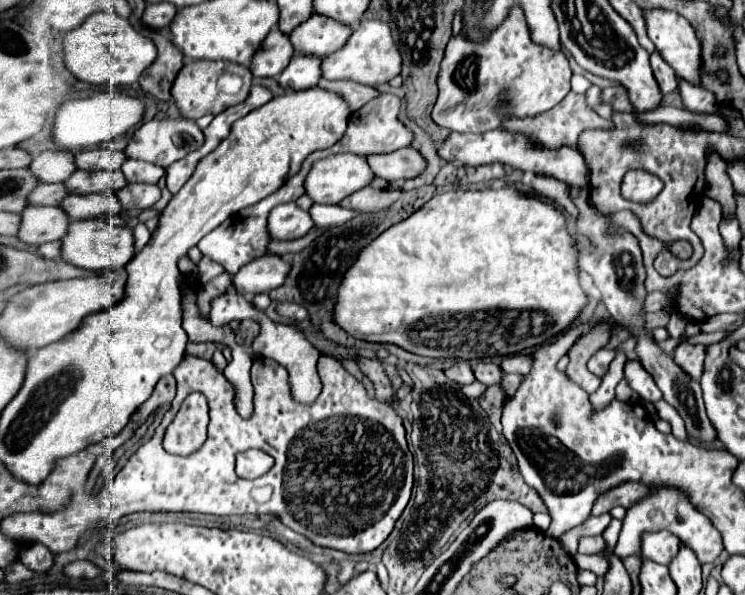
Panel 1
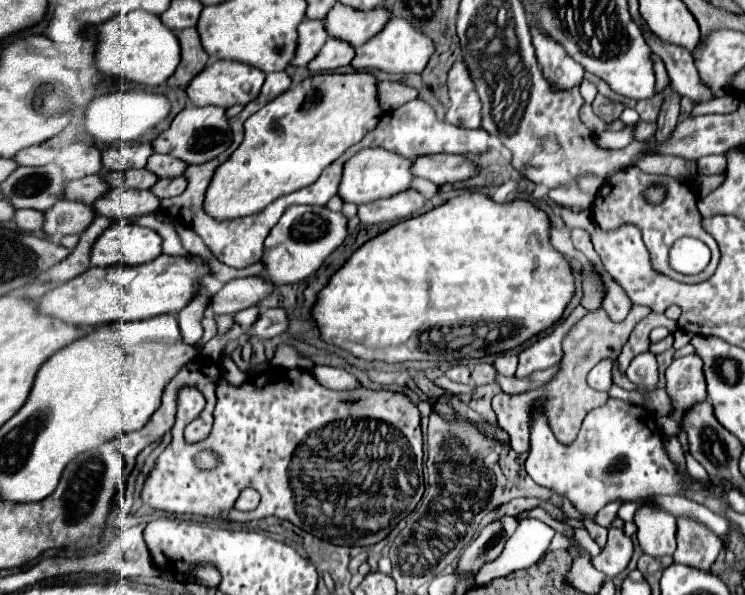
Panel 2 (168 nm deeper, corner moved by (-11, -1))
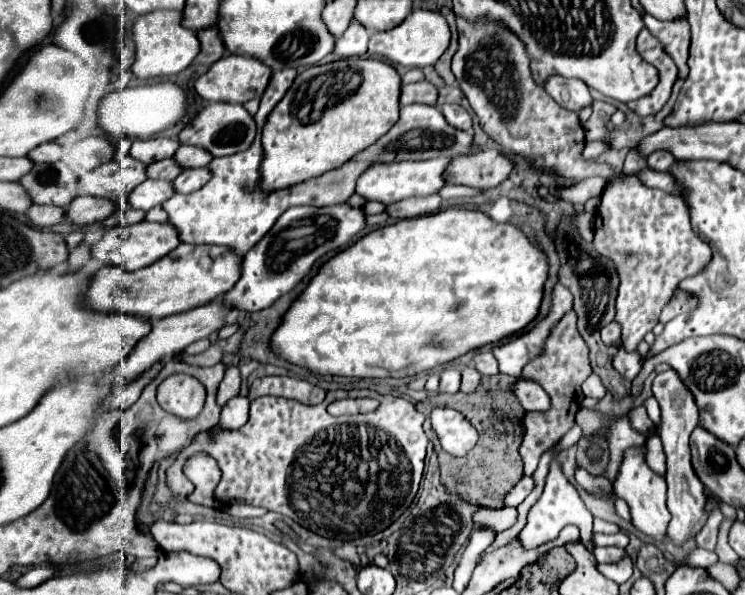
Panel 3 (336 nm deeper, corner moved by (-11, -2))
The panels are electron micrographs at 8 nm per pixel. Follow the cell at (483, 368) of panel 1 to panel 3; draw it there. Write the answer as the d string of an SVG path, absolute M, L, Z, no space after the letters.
M465 367L465 369L461 371L461 375L463 375L463 379L461 379L459 391L461 391L461 393L473 393L475 387L479 385L481 375L479 375L477 369L473 369L473 367Z

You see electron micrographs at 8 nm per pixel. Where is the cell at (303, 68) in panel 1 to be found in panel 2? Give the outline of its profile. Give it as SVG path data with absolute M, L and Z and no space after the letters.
M329 38L327 44L321 48L321 52L315 56L315 60L311 60L311 64L307 68L311 74L337 72L337 70L347 68L351 64L353 56L355 56L355 50L347 42Z

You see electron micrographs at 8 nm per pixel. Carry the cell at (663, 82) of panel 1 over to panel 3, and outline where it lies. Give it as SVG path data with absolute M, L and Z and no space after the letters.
M655 151L647 157L647 167L653 171L669 171L673 163L675 163L675 157L665 151Z

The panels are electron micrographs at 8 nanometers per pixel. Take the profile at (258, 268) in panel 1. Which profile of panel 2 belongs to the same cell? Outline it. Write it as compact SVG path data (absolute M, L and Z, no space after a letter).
M261 274L229 280L213 298L211 308L215 314L235 314L243 308L259 304L275 290L271 280L263 280Z

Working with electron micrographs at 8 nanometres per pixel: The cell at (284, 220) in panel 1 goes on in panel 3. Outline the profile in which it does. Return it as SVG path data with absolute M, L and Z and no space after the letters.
M337 205L337 207L291 207L273 225L271 233L263 237L251 253L243 259L243 275L231 289L221 297L223 305L235 311L261 311L273 305L281 295L289 293L303 277L311 271L313 263L327 251L341 249L367 225L365 211L361 207Z

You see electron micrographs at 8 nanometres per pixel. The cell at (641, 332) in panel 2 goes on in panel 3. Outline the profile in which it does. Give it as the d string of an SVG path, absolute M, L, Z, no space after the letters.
M637 177L615 181L603 193L593 245L615 263L621 277L615 321L621 325L621 343L627 351L635 351L645 333L659 323L661 309L667 305L677 283L697 275L711 259L711 247L691 229L683 197L645 187Z

